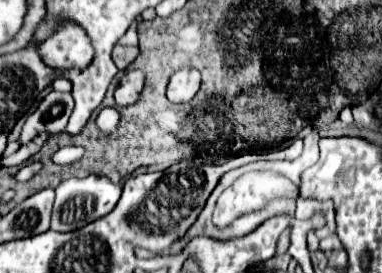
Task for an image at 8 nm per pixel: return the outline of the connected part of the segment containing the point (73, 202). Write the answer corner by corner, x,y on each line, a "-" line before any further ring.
89,175
85,179
67,179
55,189
55,203
53,203
53,215
51,215
51,229
53,231
77,231
107,213
111,213
121,197
121,185
111,183
107,177

